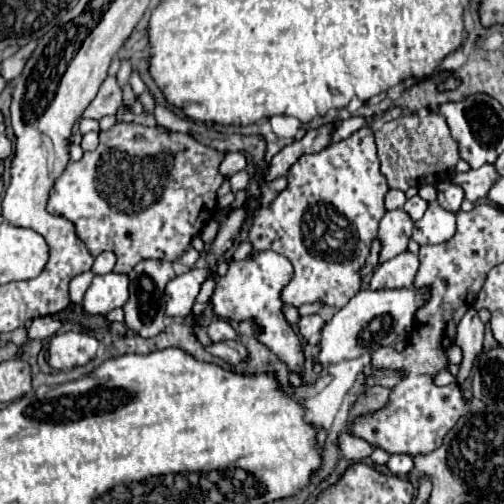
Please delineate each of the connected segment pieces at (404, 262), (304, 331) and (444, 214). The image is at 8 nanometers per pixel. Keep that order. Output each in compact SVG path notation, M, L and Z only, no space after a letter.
M405 251L385 263L381 263L371 277L371 289L409 289L419 269L417 255Z
M315 313L315 315L305 315L305 317L299 319L297 329L299 329L301 337L309 339L309 337L313 337L315 333L319 333L319 323L323 323L323 317L321 317L319 313Z
M437 201L429 203L425 215L421 217L421 221L415 221L415 227L413 227L413 239L419 245L445 243L453 235L455 235L455 215L439 207Z

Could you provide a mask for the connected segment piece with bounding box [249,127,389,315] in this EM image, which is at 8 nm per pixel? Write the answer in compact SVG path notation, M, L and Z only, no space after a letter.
M361 127L359 131L355 131L353 135L349 135L347 139L343 141L337 141L337 143L331 143L327 145L323 151L319 153L313 153L313 155L301 155L293 165L291 169L287 171L287 187L267 205L267 207L255 207L253 211L253 223L249 227L249 241L253 245L253 253L259 253L259 251L275 251L279 255L285 255L291 265L293 265L293 277L291 281L283 287L281 291L281 301L285 305L293 305L293 307L299 307L303 303L321 303L323 305L323 313L335 313L339 307L343 307L343 303L347 303L347 299L351 299L351 295L355 295L355 291L361 289L361 267L365 265L365 259L369 255L369 249L371 249L371 243L373 239L377 237L377 225L381 221L381 217L385 215L385 205L383 205L383 199L389 191L389 185L387 185L387 179L385 175L379 171L379 157L377 157L377 149L375 149L375 141L373 141L373 131L371 127Z

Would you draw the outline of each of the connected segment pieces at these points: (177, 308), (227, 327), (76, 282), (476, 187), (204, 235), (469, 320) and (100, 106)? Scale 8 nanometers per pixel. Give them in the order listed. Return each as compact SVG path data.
M193 267L187 273L175 277L165 287L165 315L167 317L187 317L199 295L201 283L207 279L207 271L203 267Z
M215 319L209 327L207 327L207 335L211 337L211 341L227 341L227 339L235 339L235 341L239 341L241 337L239 337L239 333L231 327L231 323L229 321L225 321L225 319Z
M87 271L87 273L83 273L83 275L77 275L77 277L69 283L69 291L71 291L71 301L73 301L73 303L77 303L77 305L83 303L83 295L85 295L85 291L89 289L91 281L93 281L93 275L91 275L91 271Z
M485 163L479 169L471 169L467 173L451 175L451 181L459 183L465 189L465 197L475 203L475 201L485 199L489 195L491 185L499 181L499 173L497 173L495 165Z
M211 219L211 221L205 223L205 227L203 227L203 231L201 231L201 239L203 239L205 243L211 243L211 241L215 239L217 231L219 231L219 223L217 223L215 219Z
M469 307L463 315L459 327L457 327L457 339L455 343L463 349L463 361L459 365L457 383L461 385L472 374L475 357L483 349L483 323L475 311L475 307Z
M107 77L97 93L97 97L91 101L91 105L85 109L83 117L89 119L101 119L105 115L115 115L121 107L121 87L117 85L115 77Z

